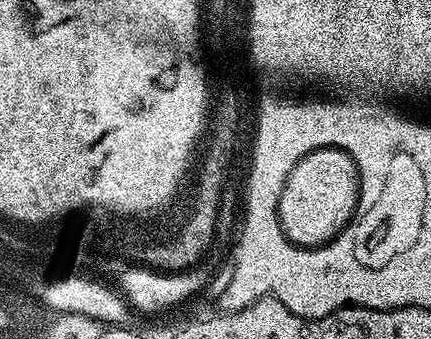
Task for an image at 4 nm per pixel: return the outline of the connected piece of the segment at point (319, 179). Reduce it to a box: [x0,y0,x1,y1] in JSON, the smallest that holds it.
[270,145,363,253]

